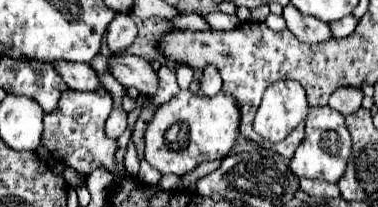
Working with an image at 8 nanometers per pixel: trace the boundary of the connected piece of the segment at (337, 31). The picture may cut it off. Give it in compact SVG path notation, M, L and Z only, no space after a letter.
M346 16L342 22L332 22L330 30L332 30L332 38L344 38L348 36L354 28L356 28L358 20L354 20L354 16Z

